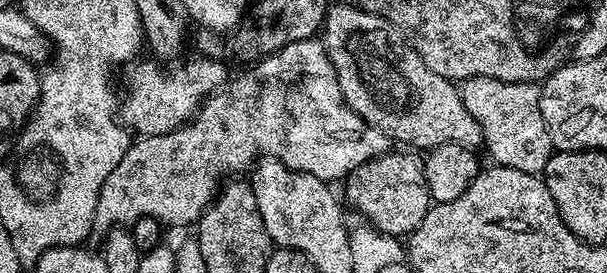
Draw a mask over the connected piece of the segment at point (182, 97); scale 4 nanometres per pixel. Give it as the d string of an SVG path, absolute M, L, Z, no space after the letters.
M152 59L130 63L127 68L129 93L126 96L124 93L119 104L119 116L125 127L138 137L144 138L162 136L189 123L197 115L202 104L214 92L220 92L231 79L231 72L225 69L224 59L200 59L189 60L186 64L178 63L176 66L162 66Z

